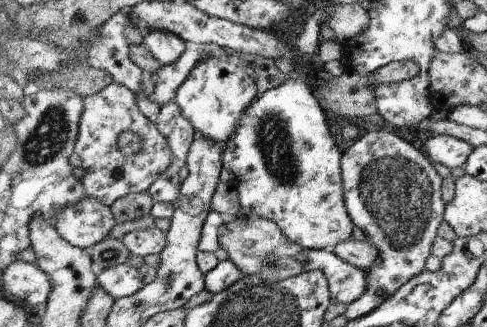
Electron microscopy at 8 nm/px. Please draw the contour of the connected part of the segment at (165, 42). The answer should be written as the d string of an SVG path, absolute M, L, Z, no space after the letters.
M161 30L144 31L144 45L152 51L152 54L164 66L174 65L186 51L186 41L174 33Z

